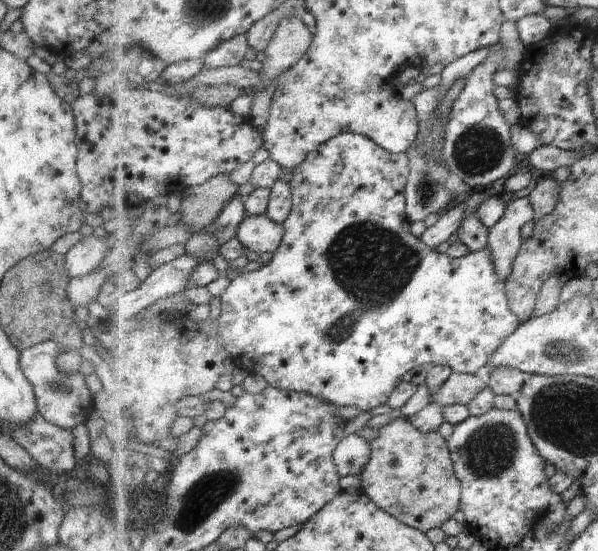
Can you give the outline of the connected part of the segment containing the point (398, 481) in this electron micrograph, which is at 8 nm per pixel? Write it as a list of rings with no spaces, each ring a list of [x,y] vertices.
[[[406,417],[396,418],[379,430],[376,439],[370,441],[371,456],[364,472],[360,474],[362,491],[380,508],[406,525],[422,530],[424,533],[447,522],[457,514],[462,497],[462,484],[454,473],[450,448],[445,438],[437,430],[422,433]]]

